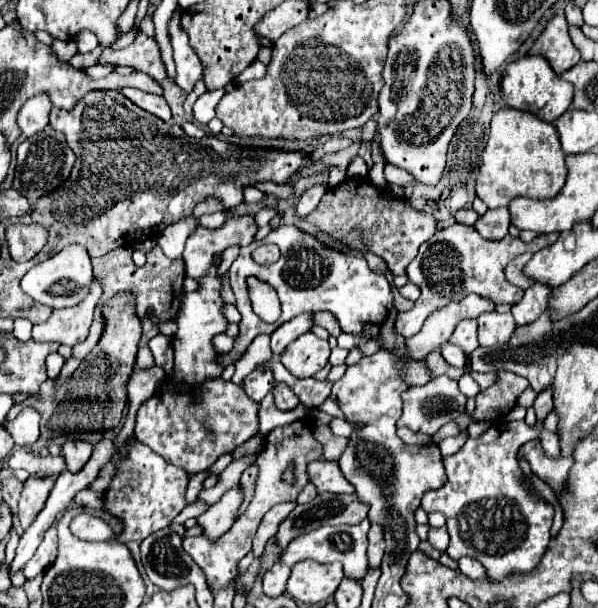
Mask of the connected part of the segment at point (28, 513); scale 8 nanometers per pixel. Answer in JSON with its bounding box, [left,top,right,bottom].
[19,479,55,527]

